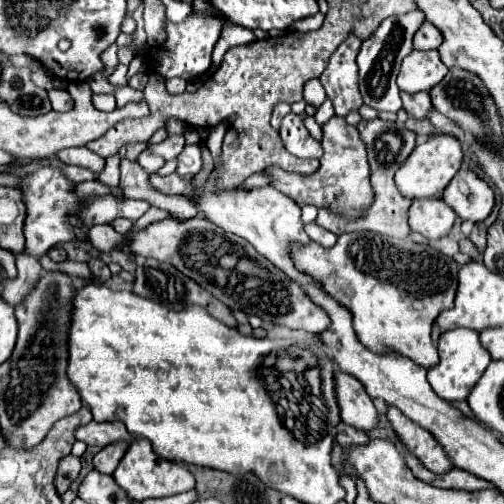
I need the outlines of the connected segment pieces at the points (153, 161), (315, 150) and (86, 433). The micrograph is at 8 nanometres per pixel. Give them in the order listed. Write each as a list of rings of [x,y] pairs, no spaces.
[[[141,152],[141,156],[139,156],[137,162],[143,166],[143,170],[145,170],[147,174],[157,174],[157,170],[165,164],[165,160],[161,160],[159,156],[153,156],[153,154],[149,154],[149,152]]]
[[[289,112],[283,120],[281,120],[281,128],[279,128],[281,140],[285,144],[285,148],[301,158],[319,158],[321,156],[321,142],[315,140],[309,130],[303,124],[303,118],[299,114]]]
[[[89,422],[87,426],[77,428],[75,436],[77,436],[77,440],[83,440],[85,444],[99,446],[99,448],[105,448],[105,446],[117,442],[117,440],[123,440],[123,442],[129,442],[129,444],[135,440],[127,432],[125,424],[121,424],[121,422],[105,422],[105,424]]]

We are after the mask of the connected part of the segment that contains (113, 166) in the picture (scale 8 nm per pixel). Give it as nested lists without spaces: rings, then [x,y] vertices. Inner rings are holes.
[[[109,156],[103,172],[99,174],[99,180],[109,188],[117,188],[119,186],[119,162],[121,162],[119,156]]]

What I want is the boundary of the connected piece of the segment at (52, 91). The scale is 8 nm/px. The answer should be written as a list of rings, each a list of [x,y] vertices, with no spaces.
[[[49,88],[49,100],[51,100],[51,106],[53,110],[57,112],[67,112],[69,108],[73,108],[73,98],[67,90],[61,90],[61,88]]]

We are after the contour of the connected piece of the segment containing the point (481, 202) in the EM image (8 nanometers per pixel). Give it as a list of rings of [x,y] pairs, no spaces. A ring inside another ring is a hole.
[[[459,170],[441,196],[461,220],[483,222],[493,210],[493,190],[471,170]]]

